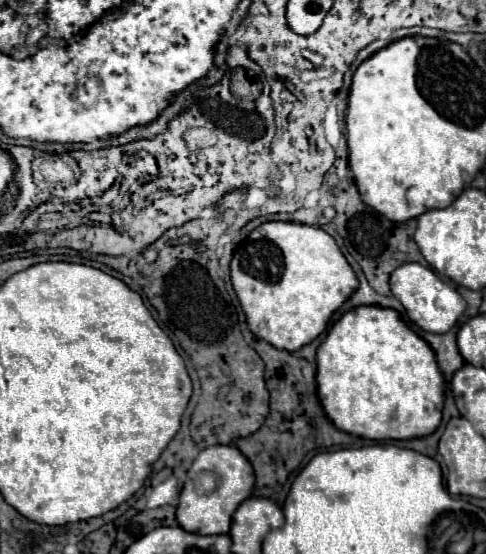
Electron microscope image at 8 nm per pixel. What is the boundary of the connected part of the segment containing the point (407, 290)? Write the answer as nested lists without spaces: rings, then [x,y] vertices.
[[[416,262],[400,264],[394,270],[390,274],[390,288],[392,288],[392,294],[402,302],[408,318],[426,332],[446,334],[466,308],[464,298],[450,284],[442,282],[430,268]]]

